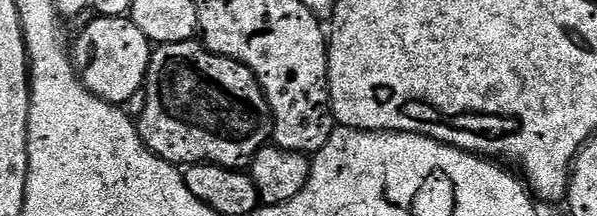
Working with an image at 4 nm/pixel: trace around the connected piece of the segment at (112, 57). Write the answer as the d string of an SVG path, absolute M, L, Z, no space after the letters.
M93 16L91 20L81 31L80 38L74 41L74 61L82 67L84 87L98 99L112 105L127 106L127 101L135 93L137 96L148 80L154 46L128 17Z

